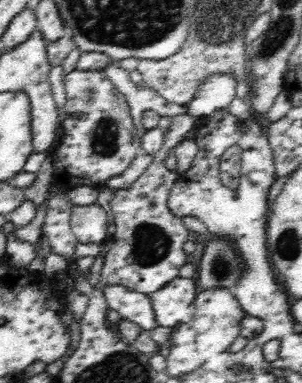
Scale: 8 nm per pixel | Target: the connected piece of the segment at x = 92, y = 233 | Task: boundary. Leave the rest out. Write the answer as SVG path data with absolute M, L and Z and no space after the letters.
M97 202L93 205L72 203L70 226L77 242L82 244L103 243L108 228L107 213Z

